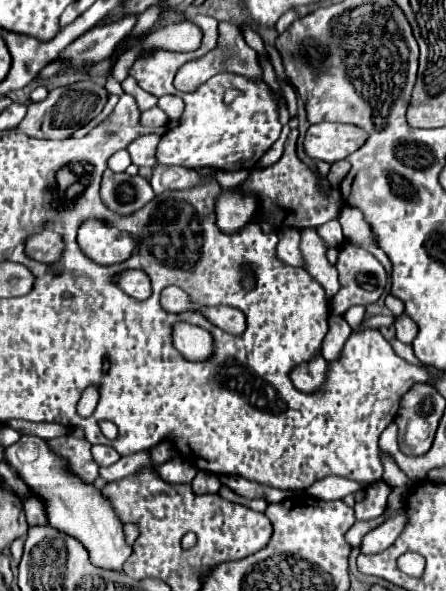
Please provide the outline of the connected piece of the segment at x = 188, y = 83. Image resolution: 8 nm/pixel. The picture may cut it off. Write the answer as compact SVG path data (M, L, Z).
M227 21L219 23L217 47L213 51L209 51L205 57L184 64L178 70L177 77L175 77L175 87L179 91L195 91L209 77L213 77L217 73L223 73L223 71L231 71L231 73L245 75L245 77L261 77L261 67L259 67L259 61L257 61L257 53L243 41L241 29L233 23L227 23Z

